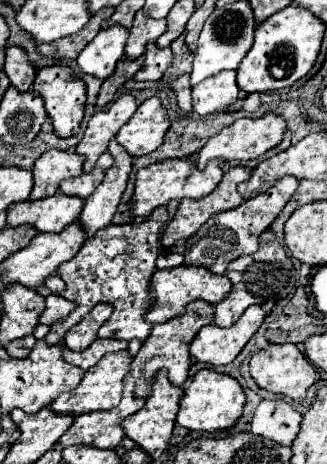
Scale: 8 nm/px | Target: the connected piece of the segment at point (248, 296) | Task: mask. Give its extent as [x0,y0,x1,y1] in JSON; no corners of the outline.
[214,230,296,328]

